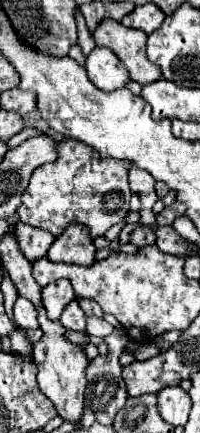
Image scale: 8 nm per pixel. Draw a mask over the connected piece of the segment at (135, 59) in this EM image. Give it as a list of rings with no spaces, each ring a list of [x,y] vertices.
[[[102,20],[94,30],[96,46],[110,48],[126,66],[132,80],[138,84],[150,84],[162,76],[162,72],[146,58],[146,34],[136,28],[126,28],[116,20]]]

